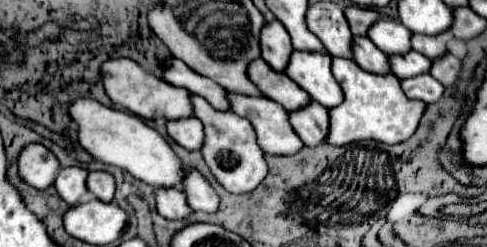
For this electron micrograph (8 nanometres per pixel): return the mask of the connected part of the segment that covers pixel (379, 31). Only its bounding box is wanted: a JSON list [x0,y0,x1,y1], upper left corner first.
[367,19,411,55]

